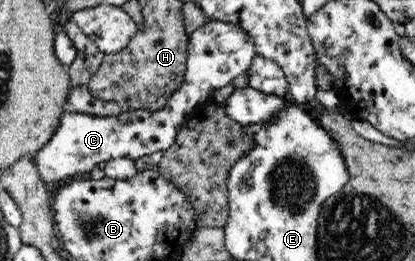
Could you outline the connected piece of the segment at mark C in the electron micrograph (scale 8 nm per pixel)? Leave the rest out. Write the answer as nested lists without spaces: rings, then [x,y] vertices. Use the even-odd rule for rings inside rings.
[[[211,20],[190,34],[184,79],[161,110],[137,109],[107,117],[64,110],[51,140],[33,154],[34,165],[45,186],[50,188],[59,180],[87,174],[88,170],[113,158],[135,160],[171,148],[187,115],[202,105],[211,92],[231,84],[249,68],[256,47],[251,38],[251,54],[241,54],[247,35],[238,24]]]

